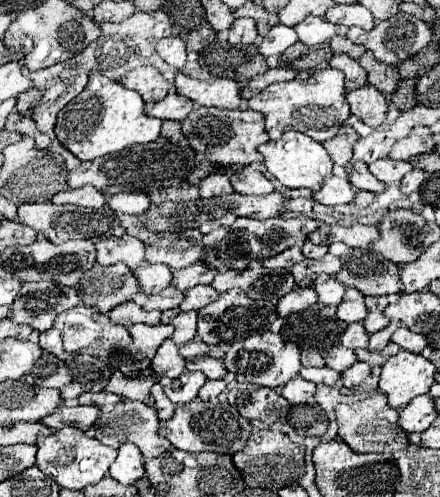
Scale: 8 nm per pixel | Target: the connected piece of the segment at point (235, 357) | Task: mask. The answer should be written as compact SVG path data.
M265 331L261 335L251 335L251 337L243 339L243 341L231 343L223 363L225 363L227 371L233 373L239 383L251 383L251 385L259 385L259 387L279 389L289 379L299 375L301 351L299 351L297 345L283 341L283 337L279 333Z

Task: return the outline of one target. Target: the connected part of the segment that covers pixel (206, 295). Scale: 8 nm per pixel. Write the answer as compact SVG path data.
M195 285L189 291L185 291L185 299L181 301L179 307L183 311L191 311L191 309L199 311L201 307L213 303L215 299L219 299L219 291L217 289L213 289L211 285Z

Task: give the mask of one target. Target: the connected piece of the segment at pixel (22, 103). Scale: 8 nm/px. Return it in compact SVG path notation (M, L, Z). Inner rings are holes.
M31 89L31 91L17 97L17 111L21 115L33 115L33 109L39 105L39 101L41 101L41 91Z

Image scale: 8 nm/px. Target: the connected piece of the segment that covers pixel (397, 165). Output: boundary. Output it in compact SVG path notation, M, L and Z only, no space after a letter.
M391 157L379 159L375 163L369 165L369 171L383 183L397 183L403 179L405 173L409 173L413 169L413 165L409 161L395 161Z

